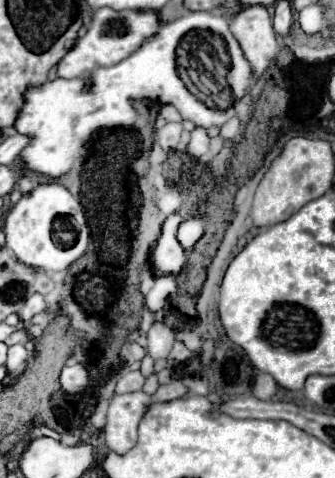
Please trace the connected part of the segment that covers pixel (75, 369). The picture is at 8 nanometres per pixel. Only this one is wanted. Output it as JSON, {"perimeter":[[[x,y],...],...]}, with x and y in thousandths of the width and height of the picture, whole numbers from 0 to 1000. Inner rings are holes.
{"perimeter":[[[206,759],[182,780],[182,810],[200,822],[230,822],[260,814],[266,805],[266,776],[248,759]]]}

